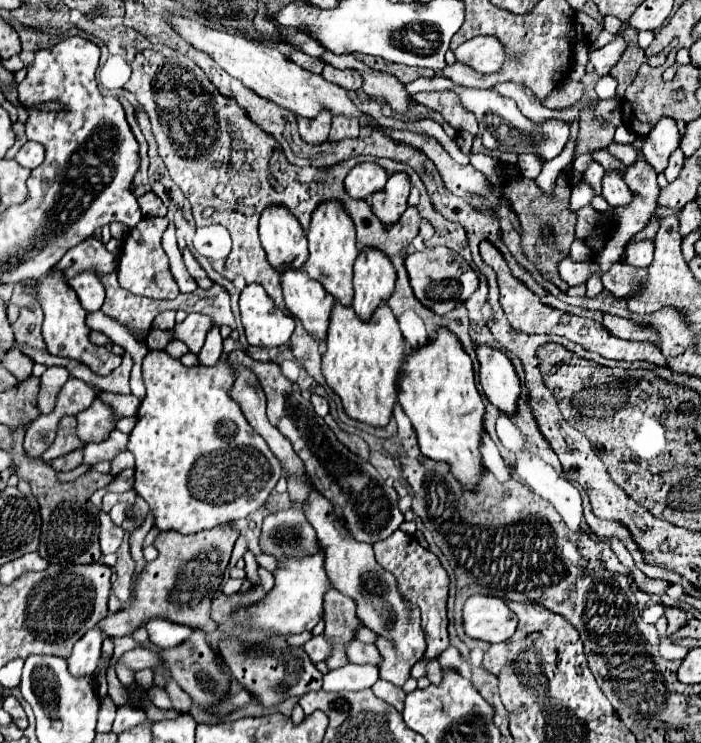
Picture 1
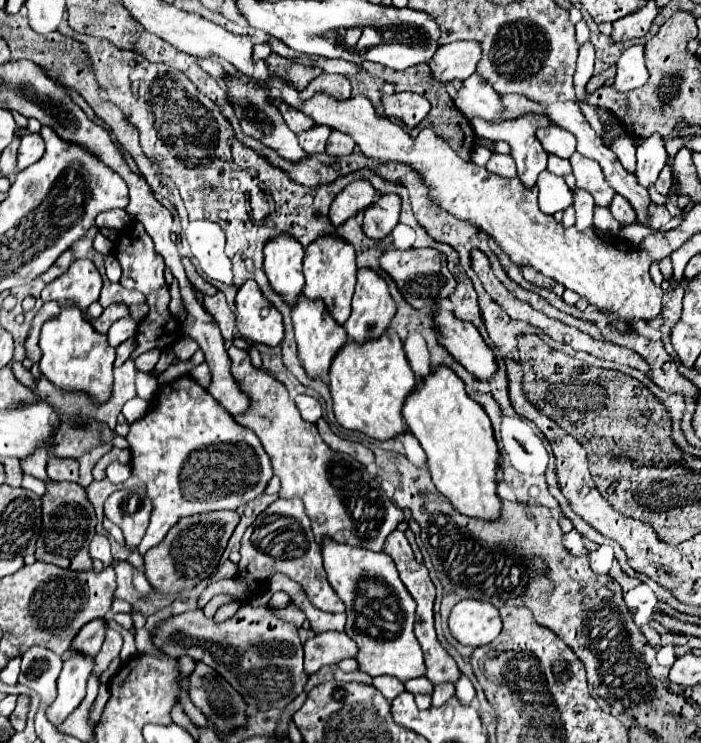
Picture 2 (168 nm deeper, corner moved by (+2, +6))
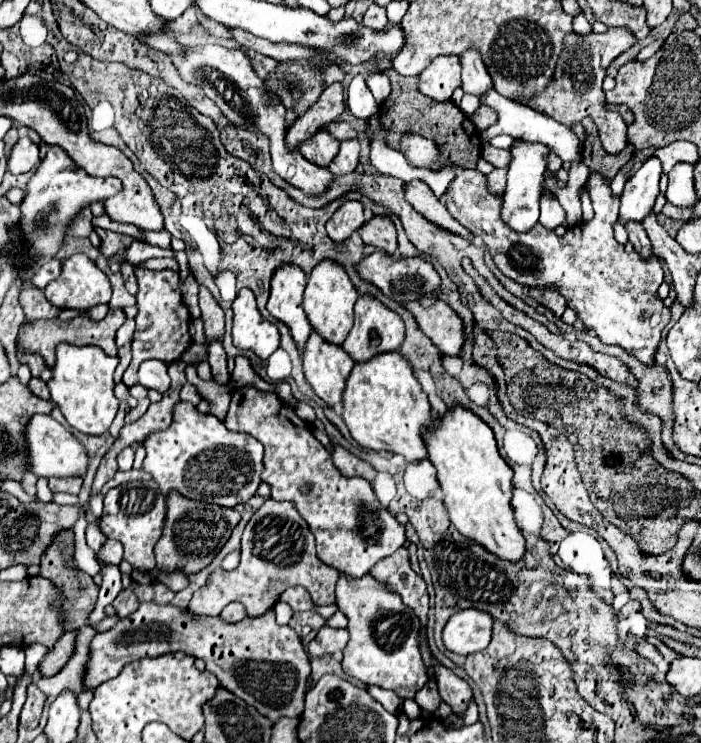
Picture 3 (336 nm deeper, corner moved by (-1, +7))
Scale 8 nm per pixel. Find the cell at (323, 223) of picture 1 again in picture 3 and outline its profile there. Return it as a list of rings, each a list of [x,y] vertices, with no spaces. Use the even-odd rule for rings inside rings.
[[[324,260],[324,264],[318,264],[308,278],[308,286],[304,292],[304,312],[314,332],[318,332],[326,342],[340,346],[354,324],[356,300],[358,294],[344,268],[338,268],[336,264],[330,264],[330,260]]]

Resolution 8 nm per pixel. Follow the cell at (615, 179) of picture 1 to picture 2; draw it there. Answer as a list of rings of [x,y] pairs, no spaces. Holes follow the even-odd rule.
[[[615,193],[609,209],[611,209],[613,217],[615,217],[619,223],[625,223],[625,225],[635,223],[635,209],[631,209],[631,203],[629,203],[623,195]]]

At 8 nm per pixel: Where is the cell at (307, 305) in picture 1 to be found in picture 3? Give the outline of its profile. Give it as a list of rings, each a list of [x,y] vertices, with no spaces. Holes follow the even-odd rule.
[[[312,332],[306,352],[302,354],[302,362],[306,380],[316,396],[320,396],[330,408],[342,402],[346,380],[354,366],[346,352],[342,352],[342,348],[334,348],[334,344],[326,344],[326,340]]]

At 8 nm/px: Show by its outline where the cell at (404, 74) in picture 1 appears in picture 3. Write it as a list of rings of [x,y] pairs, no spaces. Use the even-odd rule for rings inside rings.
[[[386,70],[392,92],[390,96],[380,104],[380,124],[386,130],[386,144],[394,150],[400,148],[400,136],[402,134],[422,134],[424,138],[430,138],[440,148],[440,158],[444,164],[454,164],[460,168],[476,168],[476,162],[480,158],[480,134],[474,128],[472,122],[468,122],[466,114],[460,112],[460,108],[454,102],[434,102],[426,100],[418,92],[418,76],[402,76],[396,70]]]

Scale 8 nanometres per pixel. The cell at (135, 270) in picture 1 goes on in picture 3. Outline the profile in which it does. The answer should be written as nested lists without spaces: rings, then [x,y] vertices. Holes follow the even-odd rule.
[[[134,268],[136,278],[138,278],[138,314],[136,314],[136,330],[132,336],[132,362],[128,370],[124,372],[122,382],[130,388],[138,384],[138,366],[144,360],[162,360],[164,364],[172,364],[180,360],[180,356],[192,346],[192,338],[188,334],[188,320],[190,312],[186,304],[182,302],[182,294],[178,290],[178,272],[174,270],[144,270],[144,268]]]

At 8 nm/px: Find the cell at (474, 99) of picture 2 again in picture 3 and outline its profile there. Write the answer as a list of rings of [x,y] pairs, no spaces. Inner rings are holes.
[[[470,48],[460,54],[460,66],[462,66],[462,90],[464,92],[482,94],[492,86],[490,74],[476,48]]]

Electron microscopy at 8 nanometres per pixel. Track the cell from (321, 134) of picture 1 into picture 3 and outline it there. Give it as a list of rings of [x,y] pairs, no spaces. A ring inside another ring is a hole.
[[[322,130],[318,132],[318,136],[314,136],[314,140],[306,140],[300,152],[308,162],[326,168],[336,158],[338,148],[340,148],[340,140],[336,140],[330,132]]]

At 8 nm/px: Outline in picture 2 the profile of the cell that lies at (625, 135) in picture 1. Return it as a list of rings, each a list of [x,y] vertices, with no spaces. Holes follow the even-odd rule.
[[[559,127],[539,129],[537,137],[547,153],[553,153],[563,159],[569,159],[575,153],[575,135],[567,129],[559,129]]]

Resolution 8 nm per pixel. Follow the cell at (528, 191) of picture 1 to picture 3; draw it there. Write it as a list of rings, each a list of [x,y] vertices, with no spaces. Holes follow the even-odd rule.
[[[532,288],[532,290],[528,292],[528,296],[530,296],[532,300],[536,300],[538,304],[546,306],[548,310],[552,310],[556,318],[560,318],[562,312],[564,312],[564,308],[566,308],[564,296],[562,296],[560,292],[556,292],[556,290],[550,290],[550,288],[542,288],[542,290]]]

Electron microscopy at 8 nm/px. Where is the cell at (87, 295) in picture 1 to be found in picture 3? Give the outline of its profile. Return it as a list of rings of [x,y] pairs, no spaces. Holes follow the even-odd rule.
[[[72,254],[70,258],[66,258],[62,262],[62,274],[50,282],[50,286],[46,286],[44,296],[48,298],[48,302],[52,302],[54,306],[58,306],[60,310],[68,308],[68,310],[84,310],[96,304],[108,304],[112,290],[110,290],[110,282],[108,276],[84,254]]]

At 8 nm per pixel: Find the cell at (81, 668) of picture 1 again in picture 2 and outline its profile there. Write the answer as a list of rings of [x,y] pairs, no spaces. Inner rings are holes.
[[[75,649],[63,655],[63,669],[57,679],[57,699],[51,709],[47,709],[47,717],[53,725],[59,725],[73,709],[79,707],[85,697],[85,685],[93,665],[93,655]]]

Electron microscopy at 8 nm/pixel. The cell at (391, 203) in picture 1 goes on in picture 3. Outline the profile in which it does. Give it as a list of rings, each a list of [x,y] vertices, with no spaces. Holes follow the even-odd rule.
[[[374,216],[368,224],[364,224],[358,230],[358,234],[364,244],[374,246],[378,250],[384,250],[390,256],[396,250],[396,228],[394,228],[392,220],[386,216]]]

